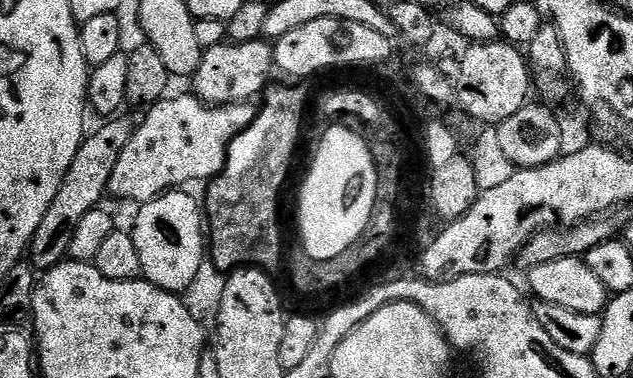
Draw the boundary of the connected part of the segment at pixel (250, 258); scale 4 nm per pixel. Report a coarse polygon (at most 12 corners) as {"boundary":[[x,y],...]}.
{"boundary":[[309,91],[264,92],[203,198],[224,273],[281,267],[277,206]]}

